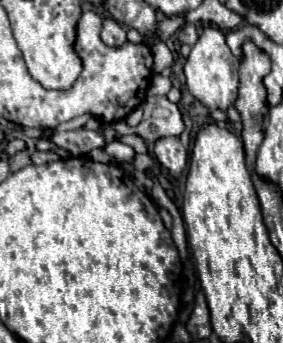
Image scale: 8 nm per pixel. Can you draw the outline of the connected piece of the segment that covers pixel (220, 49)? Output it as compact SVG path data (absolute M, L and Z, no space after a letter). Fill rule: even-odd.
M208 26L200 34L198 42L192 46L190 56L184 64L184 76L186 86L194 98L198 98L208 108L220 108L226 110L234 104L238 96L238 60L232 56L232 50L226 44L226 36L220 28Z

